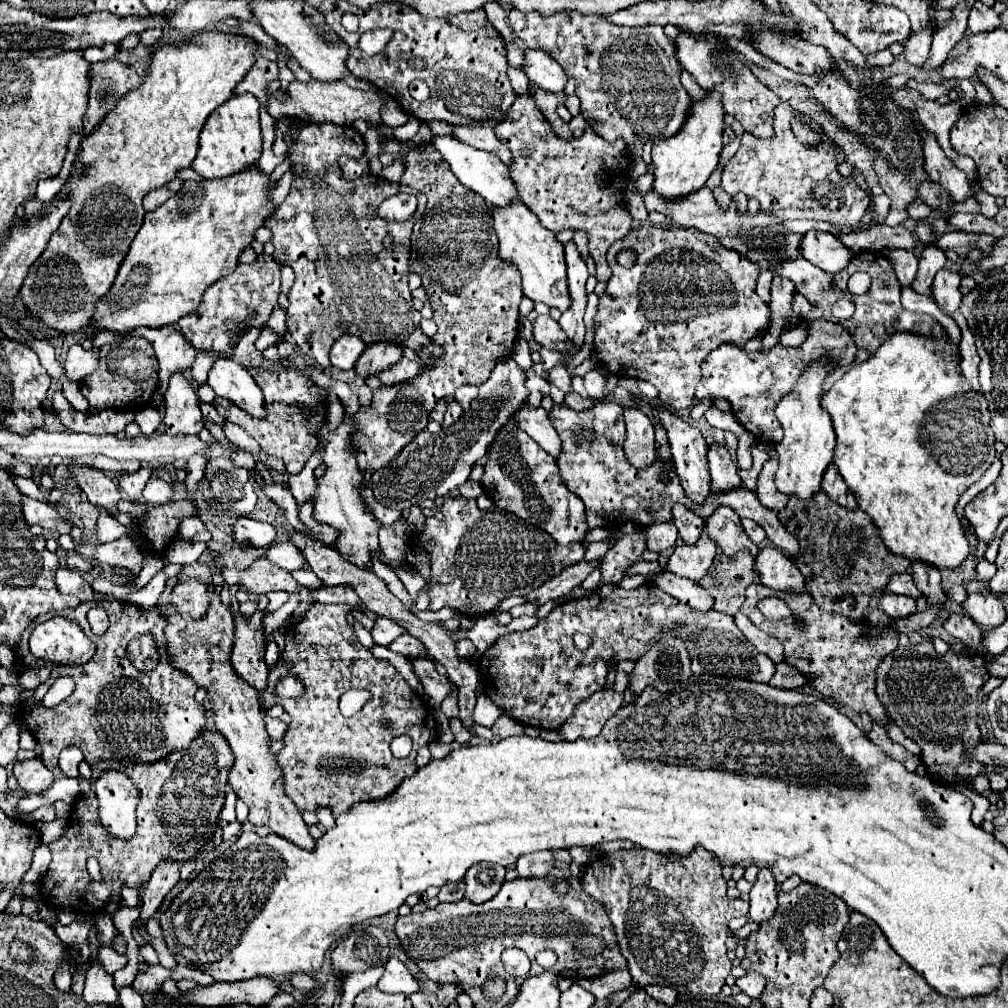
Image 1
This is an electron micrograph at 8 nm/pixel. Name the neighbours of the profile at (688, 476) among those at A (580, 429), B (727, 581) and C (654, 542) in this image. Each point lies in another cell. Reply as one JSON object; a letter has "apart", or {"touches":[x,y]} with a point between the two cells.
{"A":{"touches":[682,487]},"B":"apart","C":"apart"}

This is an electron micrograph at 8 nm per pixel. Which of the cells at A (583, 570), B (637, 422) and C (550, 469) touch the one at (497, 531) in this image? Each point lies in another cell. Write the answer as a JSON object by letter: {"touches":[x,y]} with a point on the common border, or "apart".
{"A":{"touches":[555,575]},"B":"apart","C":{"touches":[538,526]}}

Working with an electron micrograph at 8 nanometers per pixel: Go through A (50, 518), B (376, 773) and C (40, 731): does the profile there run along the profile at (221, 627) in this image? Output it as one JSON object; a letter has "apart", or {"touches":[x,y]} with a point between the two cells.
{"A":"apart","B":{"touches":[283,785]},"C":{"touches":[168,653]}}

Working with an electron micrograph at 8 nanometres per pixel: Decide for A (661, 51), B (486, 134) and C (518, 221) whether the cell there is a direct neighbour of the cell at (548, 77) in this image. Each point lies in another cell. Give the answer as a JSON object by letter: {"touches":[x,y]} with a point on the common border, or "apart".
{"A":{"touches":[551,57]},"B":"apart","C":"apart"}

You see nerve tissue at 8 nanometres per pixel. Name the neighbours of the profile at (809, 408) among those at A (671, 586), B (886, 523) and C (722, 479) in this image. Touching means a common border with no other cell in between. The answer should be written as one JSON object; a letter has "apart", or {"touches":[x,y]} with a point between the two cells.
{"A":"apart","B":{"touches":[831,425]},"C":"apart"}

